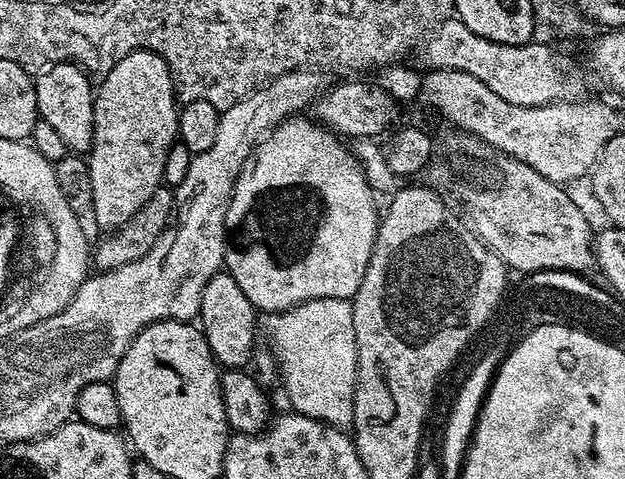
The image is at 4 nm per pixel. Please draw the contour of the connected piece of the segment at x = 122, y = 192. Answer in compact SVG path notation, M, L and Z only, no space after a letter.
M140 49L121 57L109 73L102 76L95 91L95 108L93 109L93 141L87 164L91 178L91 210L95 223L103 229L121 226L133 213L153 197L153 193L163 183L165 157L169 149L177 142L179 133L179 109L175 94L175 82L171 79L169 65L157 53Z

